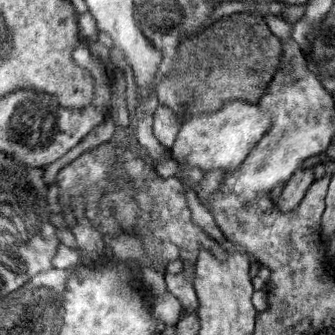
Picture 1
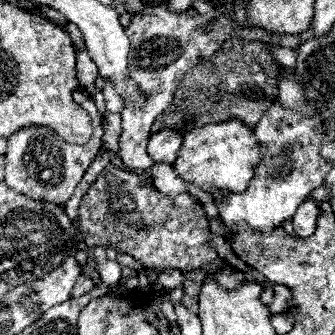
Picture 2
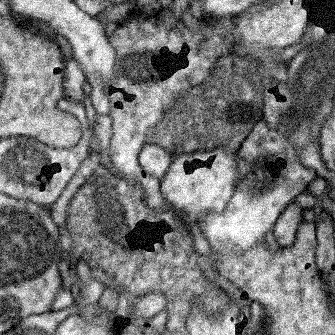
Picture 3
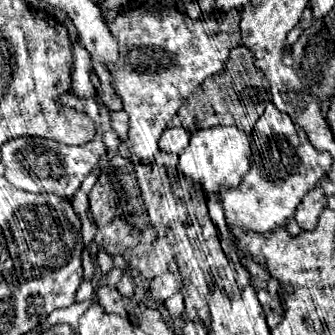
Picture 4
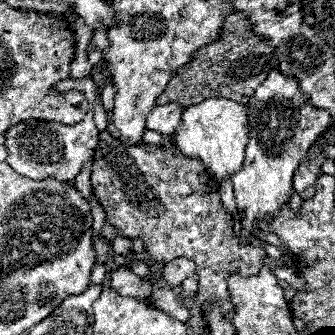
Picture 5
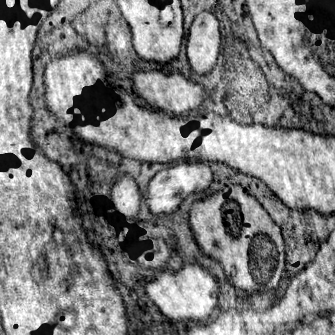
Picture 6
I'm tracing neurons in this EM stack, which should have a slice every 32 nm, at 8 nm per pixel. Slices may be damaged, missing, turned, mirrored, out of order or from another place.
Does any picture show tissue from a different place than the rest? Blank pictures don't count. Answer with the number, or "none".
6

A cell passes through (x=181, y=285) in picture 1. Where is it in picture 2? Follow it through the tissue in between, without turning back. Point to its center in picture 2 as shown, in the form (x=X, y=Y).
(x=191, y=323)

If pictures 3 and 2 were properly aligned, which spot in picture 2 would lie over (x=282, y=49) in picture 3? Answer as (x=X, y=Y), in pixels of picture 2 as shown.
(x=289, y=36)

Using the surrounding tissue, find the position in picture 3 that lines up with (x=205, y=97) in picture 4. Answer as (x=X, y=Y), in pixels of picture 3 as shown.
(x=186, y=115)

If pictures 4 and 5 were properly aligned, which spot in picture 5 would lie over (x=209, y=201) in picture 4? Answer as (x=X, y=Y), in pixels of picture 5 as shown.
(x=220, y=189)

